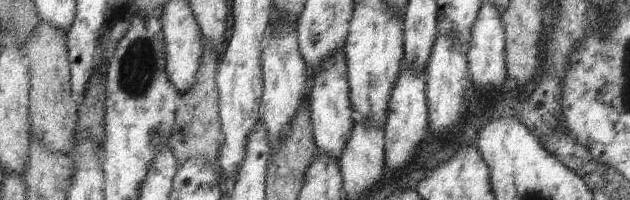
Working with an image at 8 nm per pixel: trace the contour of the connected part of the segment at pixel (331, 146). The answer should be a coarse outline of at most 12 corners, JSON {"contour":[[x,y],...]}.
{"contour":[[338,50],[312,80],[318,154],[339,162],[357,120]]}

